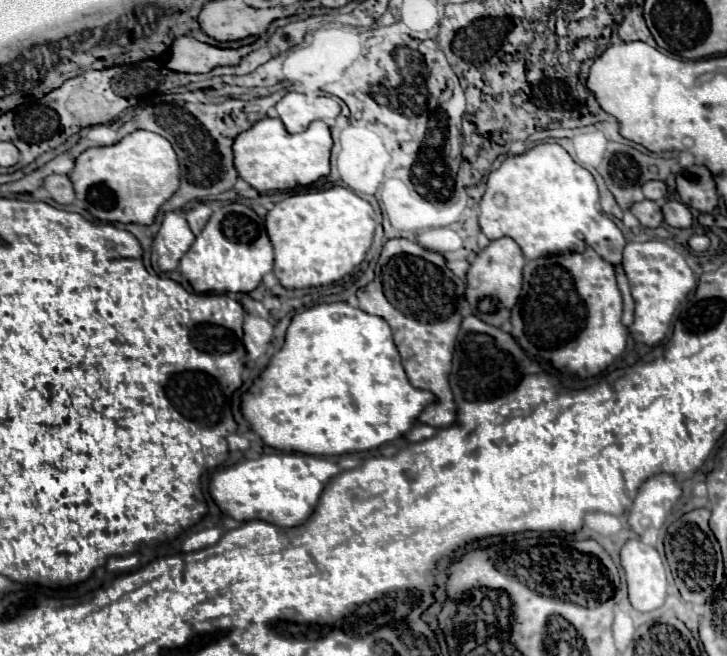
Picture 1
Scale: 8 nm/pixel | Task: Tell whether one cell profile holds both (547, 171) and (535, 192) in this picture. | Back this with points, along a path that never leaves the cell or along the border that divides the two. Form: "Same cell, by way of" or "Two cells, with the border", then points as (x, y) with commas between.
Same cell, by way of (533, 179)

